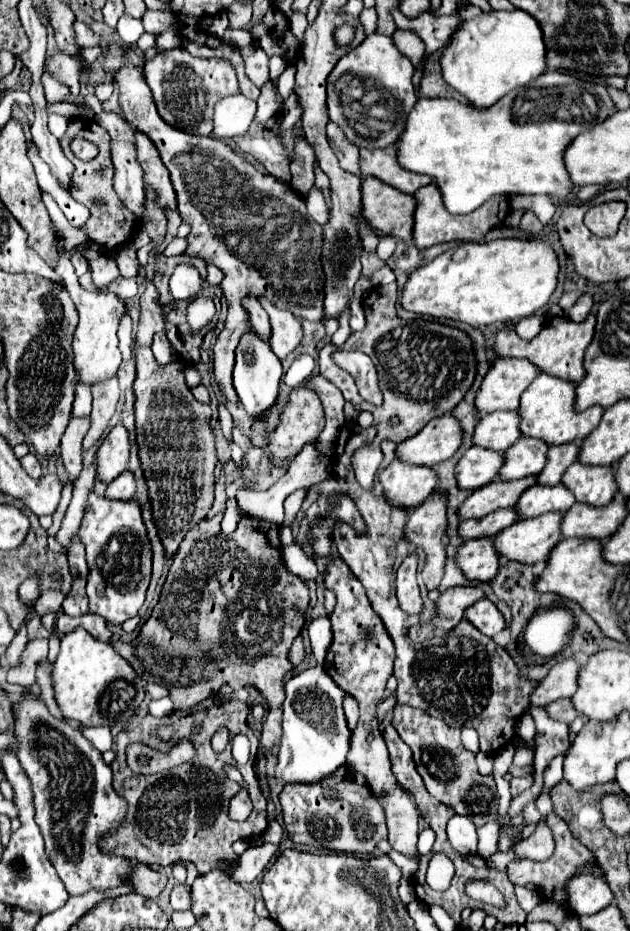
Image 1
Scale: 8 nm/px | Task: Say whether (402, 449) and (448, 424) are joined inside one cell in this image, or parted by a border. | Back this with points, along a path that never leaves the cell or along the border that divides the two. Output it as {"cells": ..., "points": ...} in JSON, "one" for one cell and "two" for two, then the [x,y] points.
{"cells":"one","points":[[425,437]]}

